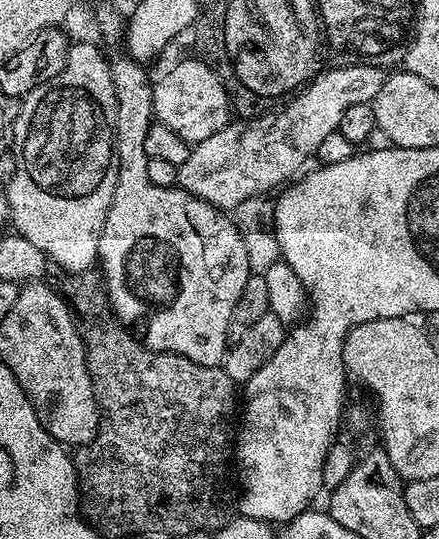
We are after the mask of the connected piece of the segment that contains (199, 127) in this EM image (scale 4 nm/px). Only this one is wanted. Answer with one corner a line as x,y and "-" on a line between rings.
197,58
180,61
154,84
154,120
180,134
191,146
212,138
216,130
224,130
231,123
230,104
232,96
222,77

